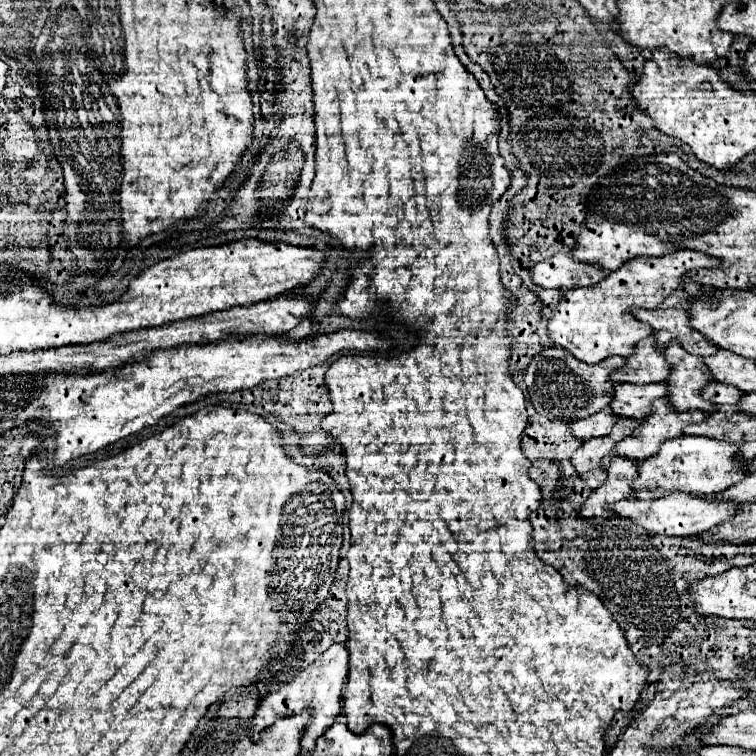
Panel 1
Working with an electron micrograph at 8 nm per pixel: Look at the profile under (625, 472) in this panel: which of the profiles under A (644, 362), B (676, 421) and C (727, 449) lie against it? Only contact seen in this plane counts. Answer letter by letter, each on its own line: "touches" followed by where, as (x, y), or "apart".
A: apart
B: touches (622, 458)
C: touches (633, 479)

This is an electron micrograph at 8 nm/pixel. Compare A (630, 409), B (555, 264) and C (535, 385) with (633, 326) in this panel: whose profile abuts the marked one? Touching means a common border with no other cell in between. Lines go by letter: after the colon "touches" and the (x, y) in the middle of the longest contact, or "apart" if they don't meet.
A: apart
B: touches (585, 284)
C: touches (586, 362)

